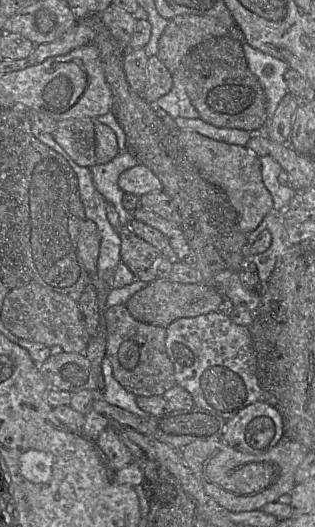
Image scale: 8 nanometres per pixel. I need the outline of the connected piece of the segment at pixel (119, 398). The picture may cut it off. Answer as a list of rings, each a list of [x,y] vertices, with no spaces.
[[[105,357],[102,361],[102,375],[104,388],[98,397],[111,405],[120,407],[140,418],[147,418],[148,414],[142,411],[136,403],[136,395],[128,392],[114,378],[110,361]]]

